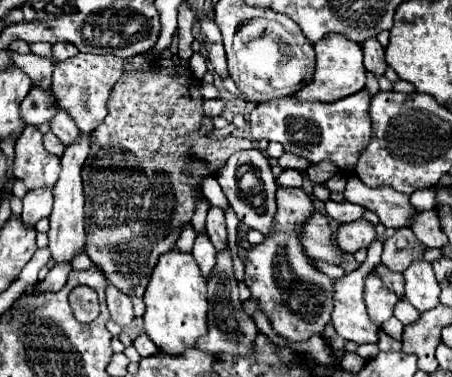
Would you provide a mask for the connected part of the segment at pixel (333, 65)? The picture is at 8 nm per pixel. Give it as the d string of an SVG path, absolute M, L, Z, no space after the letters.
M329 34L315 44L315 72L313 78L295 92L295 98L301 102L337 102L353 92L361 92L365 88L365 68L363 68L363 52L359 44L345 40L341 34Z

